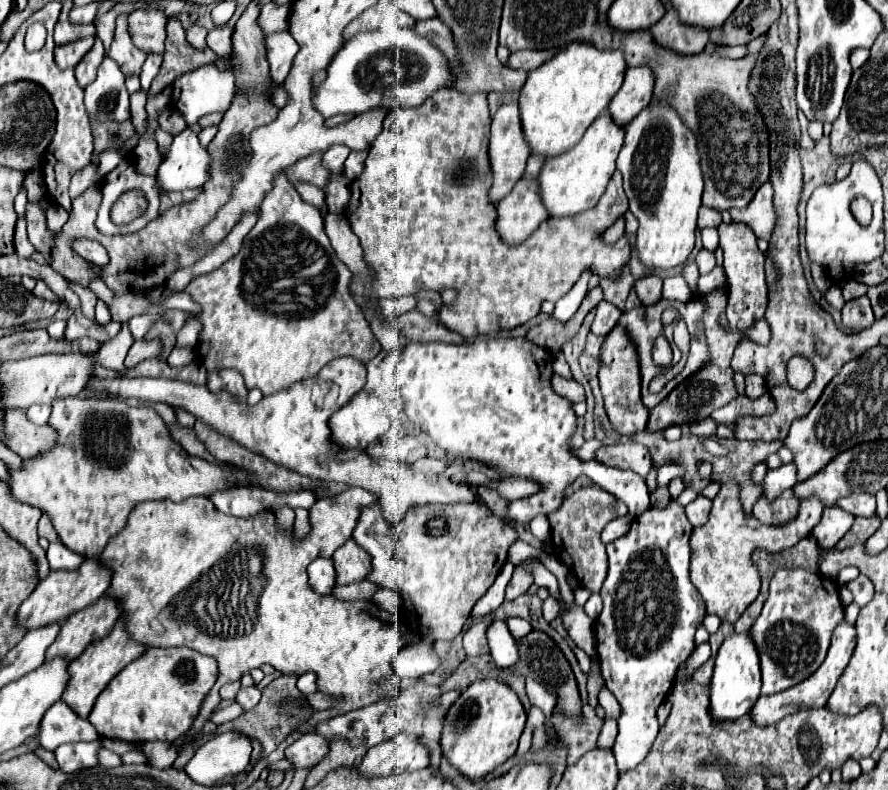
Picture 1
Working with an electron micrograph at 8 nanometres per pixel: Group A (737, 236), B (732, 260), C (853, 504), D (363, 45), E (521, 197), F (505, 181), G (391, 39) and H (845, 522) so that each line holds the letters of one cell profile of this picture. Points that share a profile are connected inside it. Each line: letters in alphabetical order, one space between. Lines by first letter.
A B
C
D G
E
F
H

